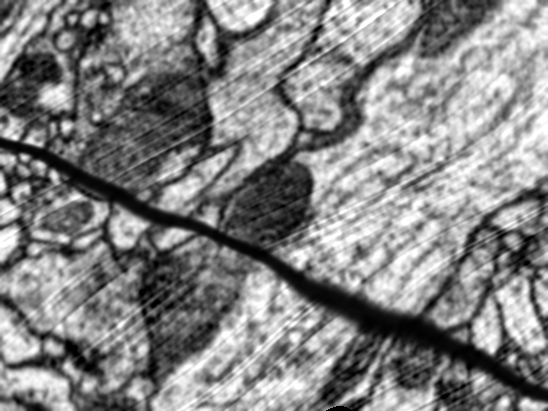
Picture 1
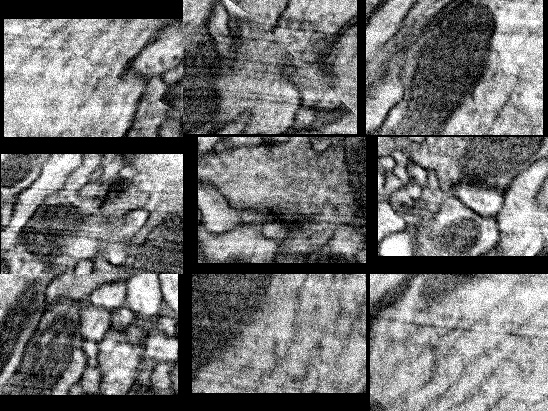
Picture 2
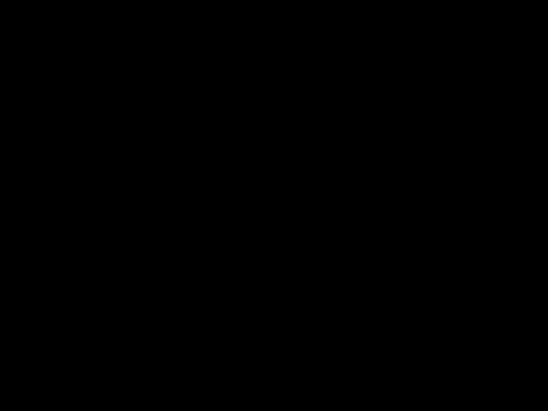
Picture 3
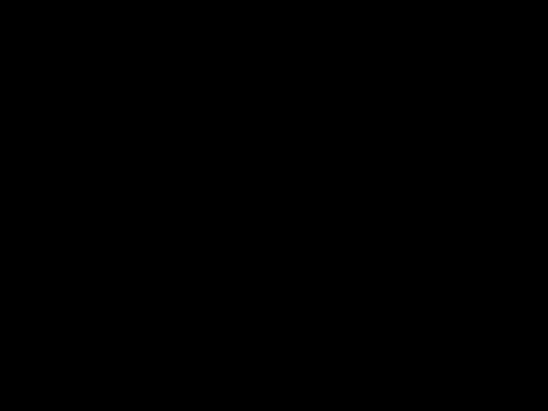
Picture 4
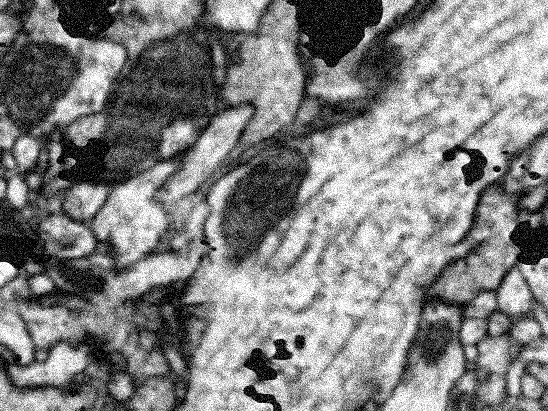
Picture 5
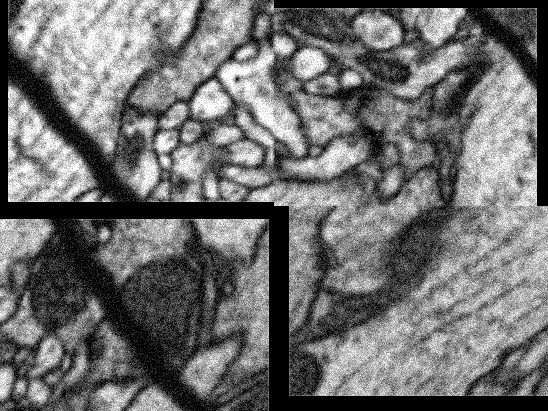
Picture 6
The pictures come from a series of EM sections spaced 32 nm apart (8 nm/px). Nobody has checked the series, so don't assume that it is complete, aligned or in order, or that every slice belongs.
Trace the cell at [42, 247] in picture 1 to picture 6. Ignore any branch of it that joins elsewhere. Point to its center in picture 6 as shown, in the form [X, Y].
[349, 80]

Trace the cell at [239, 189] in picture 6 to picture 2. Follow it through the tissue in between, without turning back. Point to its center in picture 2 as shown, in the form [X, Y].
[161, 384]

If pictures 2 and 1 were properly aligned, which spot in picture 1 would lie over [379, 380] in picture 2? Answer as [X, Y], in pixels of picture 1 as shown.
[375, 121]

